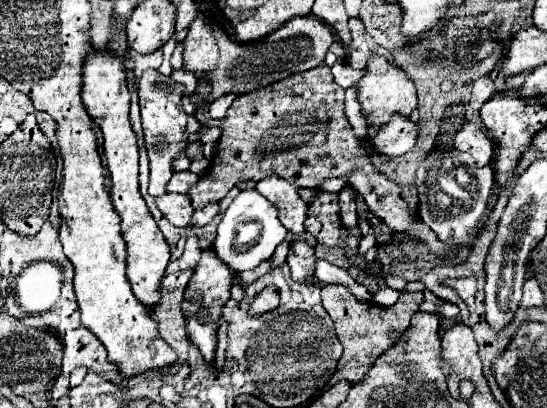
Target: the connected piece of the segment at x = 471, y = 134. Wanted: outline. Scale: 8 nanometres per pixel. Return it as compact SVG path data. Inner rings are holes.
M466 122L454 138L454 148L468 152L474 158L478 168L492 164L494 142L492 136L482 126Z

